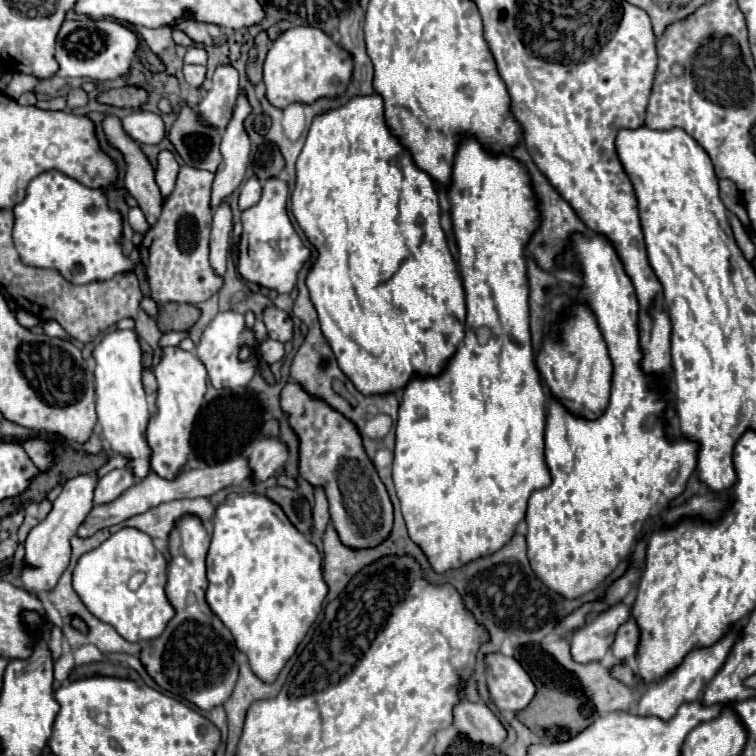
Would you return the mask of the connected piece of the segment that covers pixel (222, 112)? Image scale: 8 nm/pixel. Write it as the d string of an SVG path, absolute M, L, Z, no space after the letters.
M218 65L212 79L210 89L200 101L200 115L204 115L204 123L212 123L214 127L224 129L228 119L232 117L232 107L236 105L238 95L238 71L232 65Z

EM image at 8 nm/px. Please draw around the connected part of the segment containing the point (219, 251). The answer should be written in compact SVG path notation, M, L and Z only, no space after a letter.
M224 199L214 211L212 237L210 237L210 263L218 275L226 273L230 231L232 231L232 209L230 209L230 201Z

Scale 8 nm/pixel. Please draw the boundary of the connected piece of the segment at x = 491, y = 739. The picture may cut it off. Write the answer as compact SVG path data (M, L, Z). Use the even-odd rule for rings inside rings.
M464 699L454 709L454 725L472 741L484 745L500 747L508 737L508 731L486 703L470 703Z

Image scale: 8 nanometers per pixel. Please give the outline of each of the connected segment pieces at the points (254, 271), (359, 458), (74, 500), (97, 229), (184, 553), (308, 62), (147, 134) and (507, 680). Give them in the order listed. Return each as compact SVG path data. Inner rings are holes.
M270 177L264 187L262 187L262 197L256 205L248 207L242 211L242 239L240 239L240 261L238 261L238 271L246 281L258 283L260 287L276 289L278 293L290 293L296 287L298 271L310 259L310 249L302 243L298 233L294 231L290 217L286 213L286 201L288 201L288 185L280 181L278 177ZM270 241L276 241L282 257L278 257Z
M288 383L282 389L282 409L288 413L288 421L300 439L300 473L312 485L322 485L326 489L326 497L330 503L330 517L336 523L336 531L340 531L340 539L348 543L348 547L374 547L384 541L392 529L392 503L382 485L372 461L368 459L358 429L352 421L344 419L338 411L330 409L326 403L312 399L298 383Z
M86 473L86 475L76 475L74 479L68 479L64 483L62 493L58 495L58 499L52 503L54 509L50 511L50 515L30 531L28 539L26 539L26 563L28 567L22 571L22 587L26 591L32 593L44 593L48 591L48 587L56 585L56 579L60 579L64 567L68 567L68 559L70 559L70 537L76 535L76 529L80 527L80 523L86 519L86 515L92 511L94 507L94 489L98 485L98 475L96 473Z
M60 171L40 173L28 185L24 201L14 205L12 211L14 211L14 245L20 253L22 263L32 267L56 269L70 283L84 285L92 281L108 281L114 275L124 273L141 263L140 254L139 260L124 257L122 245L120 245L122 215L108 207L104 189L90 189L78 183L76 179L62 175Z
M184 515L176 521L168 535L170 567L166 597L176 609L176 615L166 625L164 633L150 641L140 653L140 661L152 679L176 697L194 703L198 709L212 709L224 705L238 679L236 643L222 621L210 611L204 591L208 587L204 575L204 555L208 553L208 531L196 515Z
M290 27L272 41L264 61L266 97L284 109L288 103L312 103L318 97L334 97L344 91L352 73L352 57L336 45L324 31L314 27ZM338 79L338 83L334 83Z
M138 109L138 111L130 113L130 115L126 115L122 119L122 125L124 125L124 131L134 141L144 143L144 145L156 145L166 135L162 117L152 113L152 111L144 111L144 109Z
M502 653L486 657L486 679L492 701L502 713L518 713L528 707L536 695L536 687L524 667Z

